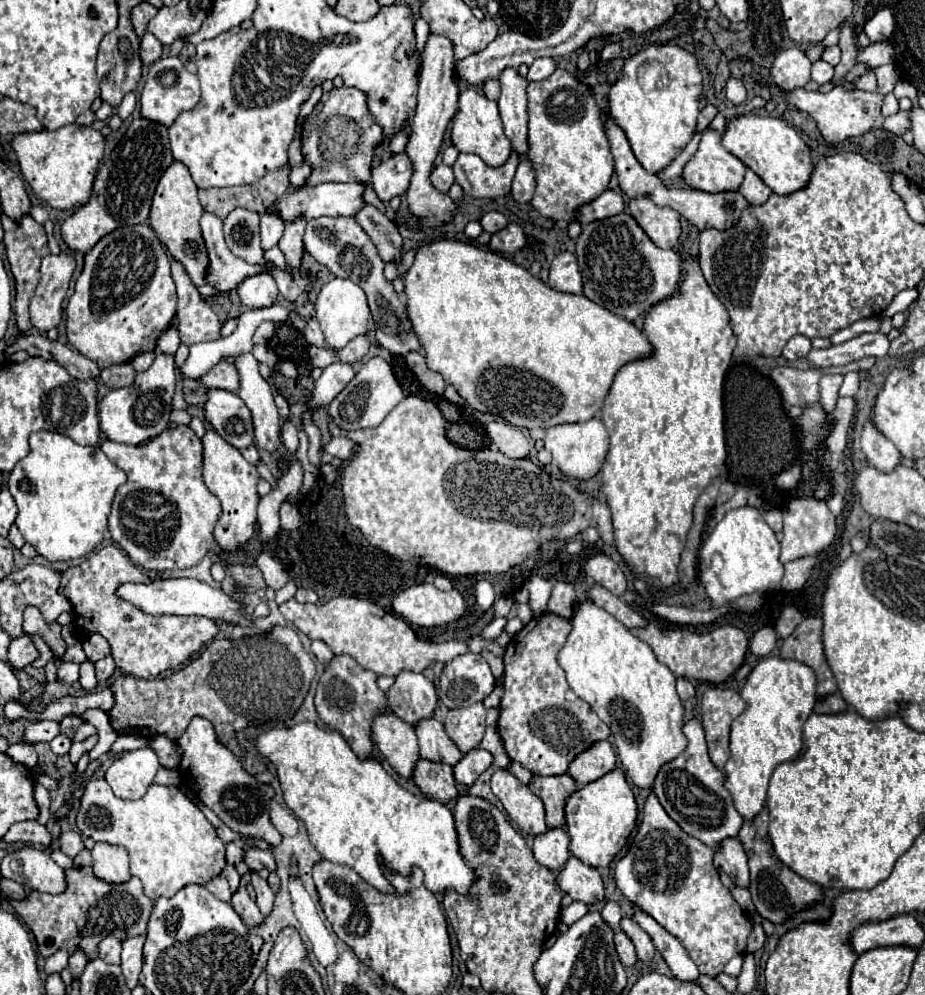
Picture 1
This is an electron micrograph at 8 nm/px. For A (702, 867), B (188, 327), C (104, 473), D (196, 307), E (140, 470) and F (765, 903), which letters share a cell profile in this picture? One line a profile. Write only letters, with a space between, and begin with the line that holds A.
A
B D
C
E
F

